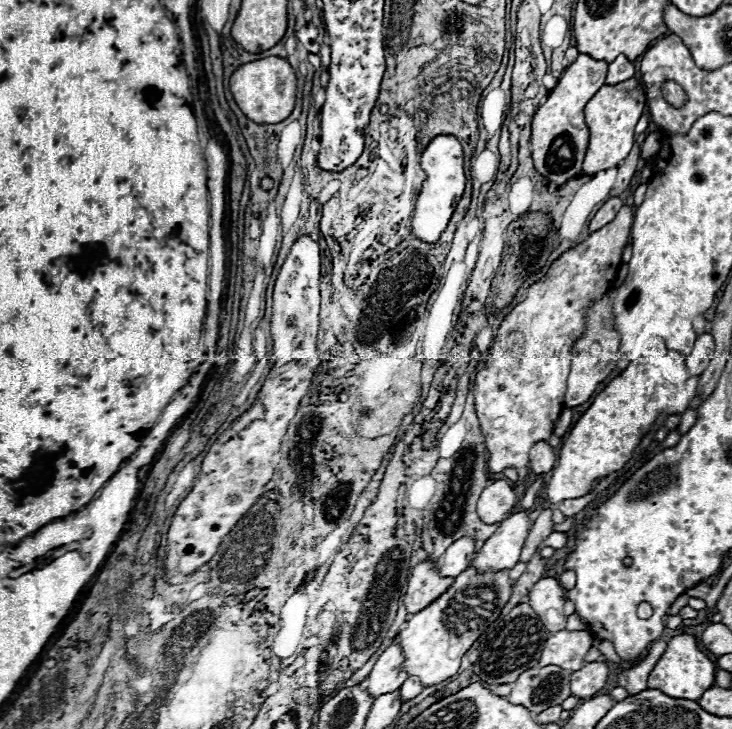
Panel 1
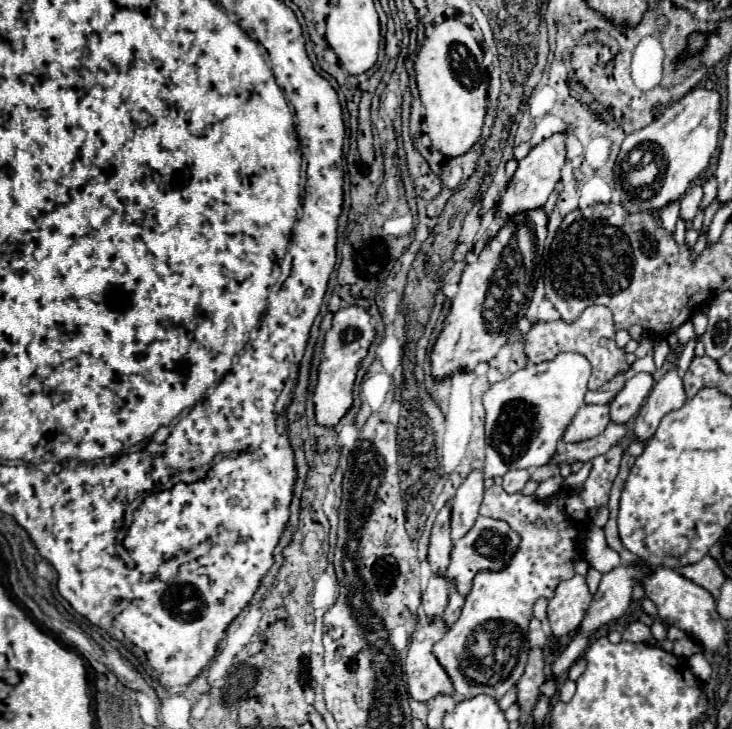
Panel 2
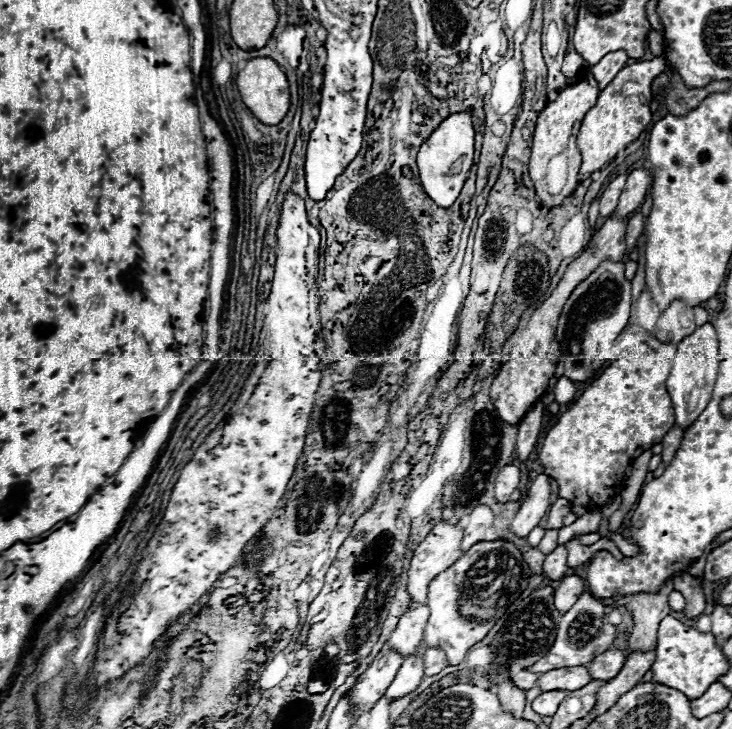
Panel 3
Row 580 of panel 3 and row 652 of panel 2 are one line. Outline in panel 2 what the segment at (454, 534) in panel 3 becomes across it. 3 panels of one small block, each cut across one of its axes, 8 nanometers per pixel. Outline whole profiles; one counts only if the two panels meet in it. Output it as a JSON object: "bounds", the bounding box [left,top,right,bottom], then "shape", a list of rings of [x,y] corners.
{"bounds":[404,618,454,702],"shape":[[[440,618],[436,622],[418,624],[412,634],[404,672],[408,676],[408,692],[418,702],[428,702],[440,692],[444,694],[454,692],[448,674],[432,656],[432,646],[446,634],[446,630],[448,628],[444,620]]]}

